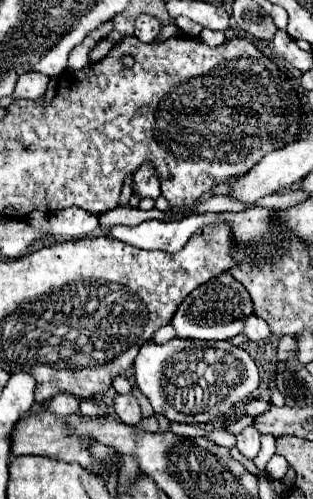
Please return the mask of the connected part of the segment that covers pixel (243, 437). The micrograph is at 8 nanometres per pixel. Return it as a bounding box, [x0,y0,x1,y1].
[236,425,260,459]

